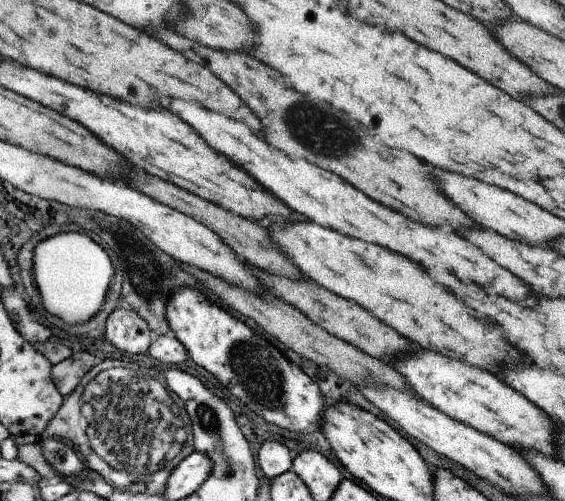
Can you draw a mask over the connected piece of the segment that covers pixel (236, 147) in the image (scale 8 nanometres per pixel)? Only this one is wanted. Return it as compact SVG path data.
M163 97L161 105L181 117L187 125L191 125L205 141L207 145L223 153L233 165L241 167L247 175L251 175L261 187L271 191L277 199L281 199L287 207L293 211L305 215L311 221L317 221L323 227L337 229L345 235L373 241L377 245L383 245L391 251L397 251L401 255L411 255L411 259L419 259L419 263L431 263L433 269L452 273L455 278L463 279L463 283L479 285L487 295L497 295L506 303L520 304L529 298L532 289L520 280L514 273L501 267L496 261L483 253L477 245L459 236L450 228L425 227L421 223L411 221L402 213L397 213L374 199L367 197L347 181L343 181L339 175L319 169L317 165L305 161L305 159L289 159L281 151L275 151L271 145L267 145L263 139L259 139L251 129L241 123L233 121L227 115L219 115L213 111L207 111L197 101L179 101Z

